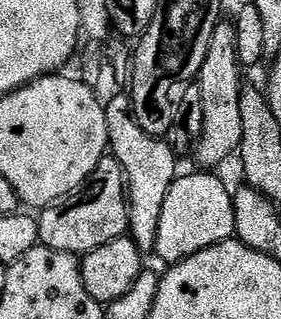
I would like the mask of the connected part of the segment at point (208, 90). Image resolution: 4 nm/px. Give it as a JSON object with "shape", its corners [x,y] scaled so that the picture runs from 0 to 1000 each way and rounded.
{"shape":[[[783,69],[765,82],[754,132],[740,132],[740,182],[712,219],[705,251],[719,270],[726,320],[726,408],[698,455],[698,492],[722,530],[762,533],[822,486],[843,480],[861,455],[861,398],[854,395],[854,295],[868,273],[861,254],[865,204],[847,197],[840,160],[840,94],[829,72]]]}

